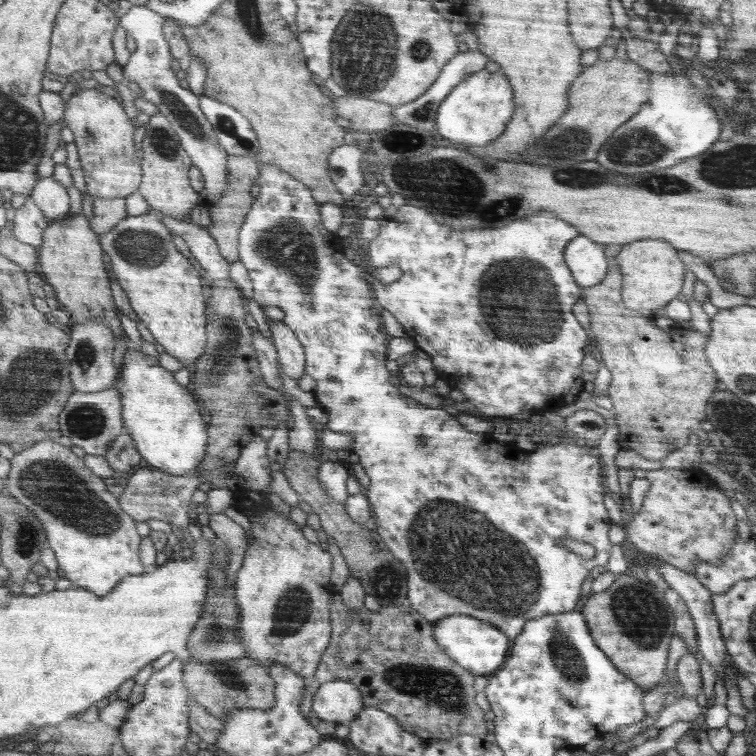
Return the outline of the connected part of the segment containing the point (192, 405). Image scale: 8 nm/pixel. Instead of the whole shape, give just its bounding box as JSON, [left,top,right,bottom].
[114,350,206,476]

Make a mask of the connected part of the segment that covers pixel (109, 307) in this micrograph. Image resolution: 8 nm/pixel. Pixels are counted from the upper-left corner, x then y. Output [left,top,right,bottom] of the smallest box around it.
[38,213,126,340]

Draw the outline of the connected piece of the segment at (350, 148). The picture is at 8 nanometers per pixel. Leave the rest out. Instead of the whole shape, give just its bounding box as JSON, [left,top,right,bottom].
[329,144,365,200]

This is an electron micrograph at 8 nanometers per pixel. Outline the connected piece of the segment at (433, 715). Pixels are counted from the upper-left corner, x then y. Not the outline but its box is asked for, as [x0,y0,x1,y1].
[314,596,484,740]

